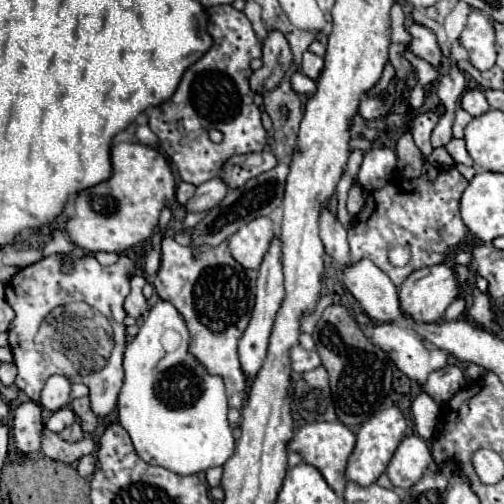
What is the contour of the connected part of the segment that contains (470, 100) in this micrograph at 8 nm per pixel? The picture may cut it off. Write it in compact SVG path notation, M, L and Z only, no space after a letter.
M478 89L466 91L466 93L462 95L462 99L460 99L460 105L462 105L462 109L464 109L464 111L468 111L472 117L484 115L484 113L490 109L490 105L486 103L484 93L482 93L482 91L478 91Z

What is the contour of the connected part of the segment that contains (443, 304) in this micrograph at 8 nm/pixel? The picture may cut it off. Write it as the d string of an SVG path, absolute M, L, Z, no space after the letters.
M446 263L422 267L402 283L398 291L400 307L416 321L432 323L444 317L448 305L458 297L458 291L452 267Z

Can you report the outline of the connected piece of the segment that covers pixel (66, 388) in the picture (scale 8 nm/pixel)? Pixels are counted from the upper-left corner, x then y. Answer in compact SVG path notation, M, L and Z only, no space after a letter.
M52 375L40 395L40 405L48 411L58 411L66 405L70 405L70 391L72 391L72 383L62 377L62 375Z

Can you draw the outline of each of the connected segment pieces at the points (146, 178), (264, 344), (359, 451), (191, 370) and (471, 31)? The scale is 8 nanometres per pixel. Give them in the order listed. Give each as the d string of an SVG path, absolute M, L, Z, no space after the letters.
M142 143L112 145L112 177L96 187L82 191L74 199L76 215L68 219L66 233L90 253L110 251L124 253L130 247L152 237L158 215L176 199L176 181L166 157Z
M276 237L262 261L262 267L258 269L258 285L256 285L256 305L252 311L252 319L246 327L246 331L242 333L242 339L238 341L238 353L240 353L240 365L246 377L256 377L258 369L262 367L264 359L266 359L266 349L268 349L268 339L270 339L270 331L274 325L274 317L278 313L278 307L284 299L284 275L282 275L282 263L280 263L280 239Z
M390 407L372 415L366 423L362 423L356 435L356 447L348 459L346 479L356 481L358 485L364 485L364 487L376 483L376 479L386 471L396 447L404 439L404 433L406 433L406 419L398 407Z
M158 301L146 315L138 335L124 351L124 385L118 397L120 425L128 431L138 455L178 475L198 475L210 467L224 465L236 447L232 427L226 419L228 399L220 375L210 375L198 359L188 353L188 329L182 315L166 301Z
M472 9L468 15L468 23L460 35L460 43L468 51L470 63L478 71L488 71L496 63L492 23L494 21L488 19L482 11Z

